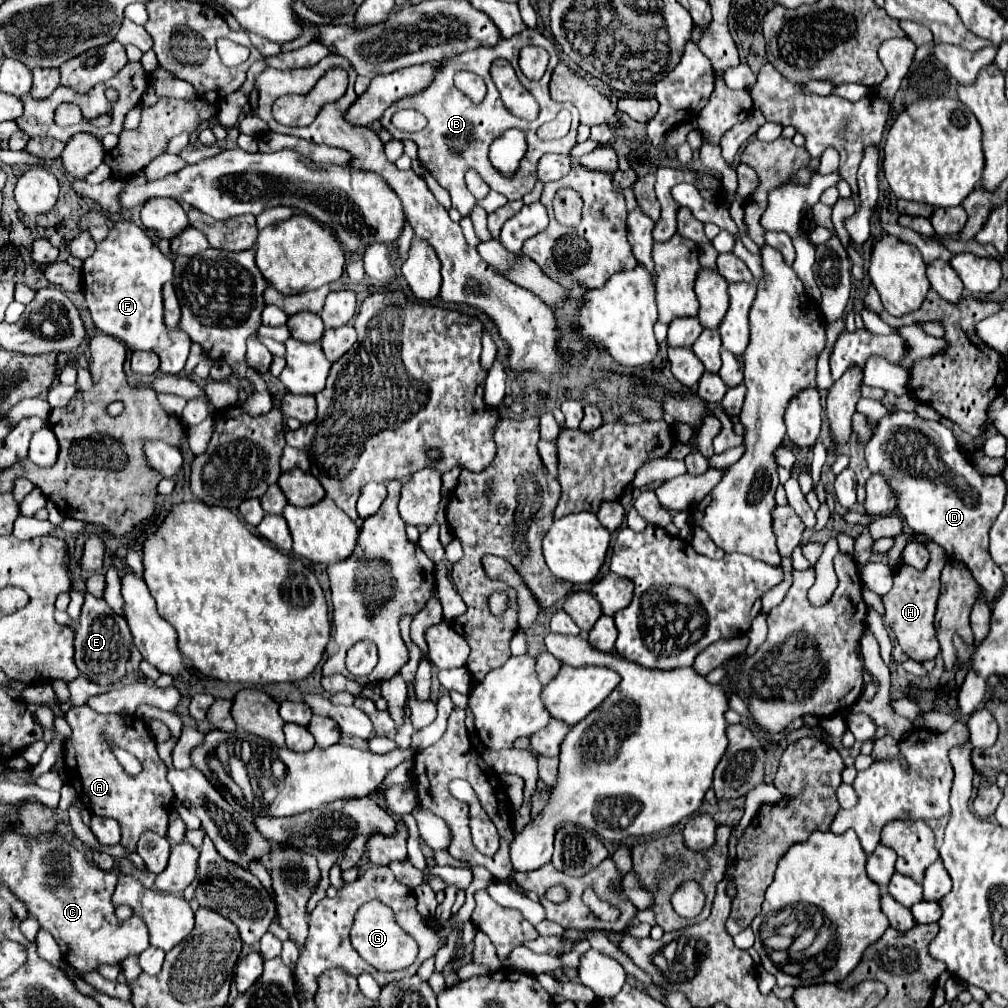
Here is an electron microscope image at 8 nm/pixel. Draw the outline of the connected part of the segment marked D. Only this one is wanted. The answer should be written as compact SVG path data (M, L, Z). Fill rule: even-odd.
M895 411L891 417L879 421L871 441L865 447L865 459L871 473L885 475L889 485L897 491L899 513L905 517L907 525L915 533L927 535L931 541L941 545L951 559L965 563L981 587L979 597L991 603L1005 587L1005 575L989 555L989 529L1005 505L1005 479L1001 479L1001 475L981 475L963 447L955 441L951 429L937 421L925 421L915 413L905 411Z

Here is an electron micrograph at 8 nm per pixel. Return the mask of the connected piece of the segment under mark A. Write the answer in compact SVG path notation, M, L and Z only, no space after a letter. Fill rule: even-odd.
M71 707L65 713L67 723L73 733L65 741L65 765L71 777L71 783L79 791L79 799L101 817L113 817L121 823L121 843L135 851L139 835L145 831L155 831L165 837L167 833L167 815L173 801L173 789L165 777L165 763L157 755L155 741L147 733L147 725L133 717L133 723L127 721L125 715L101 715L91 707ZM107 733L119 747L131 747L131 753L141 761L143 769L139 775L131 777L119 765L117 757L109 751L101 735Z

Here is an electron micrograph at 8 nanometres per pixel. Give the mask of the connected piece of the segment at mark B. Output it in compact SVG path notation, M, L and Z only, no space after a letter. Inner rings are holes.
M525 29L521 31L519 35L513 35L511 39L501 39L497 47L479 47L479 49L473 49L473 51L465 51L457 57L451 57L447 61L443 61L439 67L437 67L437 73L431 81L429 87L425 87L423 91L419 91L417 95L411 95L411 97L405 97L405 99L399 99L397 103L393 103L381 117L381 125L383 129L387 129L395 139L413 139L417 145L419 145L419 161L421 165L439 181L439 185L443 189L449 191L451 199L453 199L453 207L459 209L461 215L469 215L471 209L475 207L475 197L469 193L467 185L465 185L465 169L467 167L473 167L477 169L477 173L483 177L483 181L495 189L497 193L505 195L509 201L515 201L515 199L521 199L523 195L531 193L535 183L537 183L537 163L539 159L545 155L545 153L565 153L569 155L571 149L577 145L577 125L579 125L579 115L577 115L577 109L571 105L571 103L557 103L551 99L549 95L549 77L553 73L557 65L557 49L555 45L539 31L539 29ZM525 45L539 45L543 49L549 51L549 67L545 71L545 75L539 79L539 81L531 81L523 75L523 71L519 69L517 65L517 57L519 57L519 49L525 47ZM495 59L507 59L521 84L535 97L541 111L539 111L539 117L535 121L523 121L523 119L517 119L515 115L511 115L505 105L501 103L499 95L497 95L497 87L493 85L491 81L491 75L489 75L489 67ZM459 69L471 69L471 71L477 71L477 75L481 75L487 83L487 95L481 103L471 103L471 99L467 95L463 95L457 87L453 87L453 75L455 71ZM399 109L417 109L421 111L425 117L427 117L427 127L419 133L393 133L393 125L391 125L391 115L393 111L399 111ZM561 109L569 109L573 113L573 129L559 141L541 141L537 139L535 131L555 119L555 115L561 111ZM511 127L519 127L525 131L527 135L527 143L529 143L528 150L525 157L521 160L521 169L517 171L517 175L513 179L501 179L501 175L493 169L491 161L489 161L489 145L493 143L493 139L497 139L497 135L501 135L503 131L511 129Z

